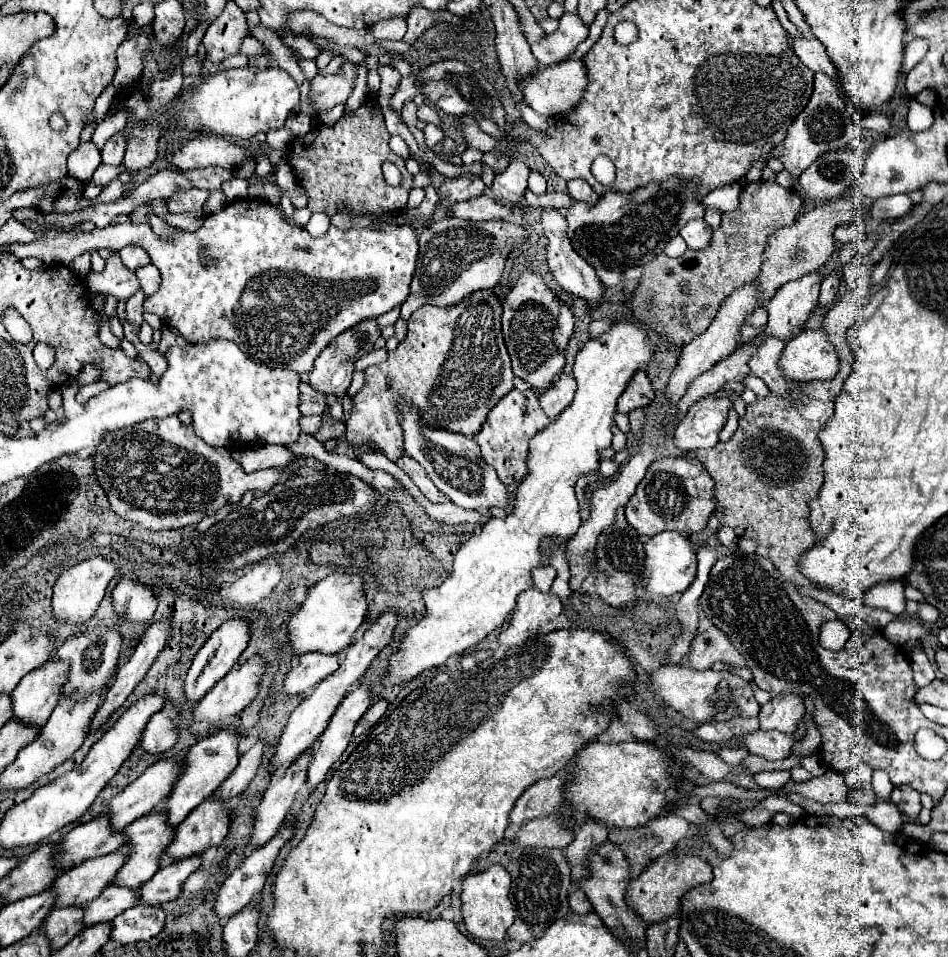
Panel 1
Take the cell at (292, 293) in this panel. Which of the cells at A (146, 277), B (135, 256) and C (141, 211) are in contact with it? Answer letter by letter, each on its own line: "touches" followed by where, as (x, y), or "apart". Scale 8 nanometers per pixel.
A: touches (159, 284)
B: touches (141, 247)
C: touches (137, 223)

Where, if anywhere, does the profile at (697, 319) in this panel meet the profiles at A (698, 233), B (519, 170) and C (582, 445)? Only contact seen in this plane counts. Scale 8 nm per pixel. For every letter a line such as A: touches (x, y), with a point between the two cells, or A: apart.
A: touches (709, 242)
B: apart
C: touches (641, 323)

